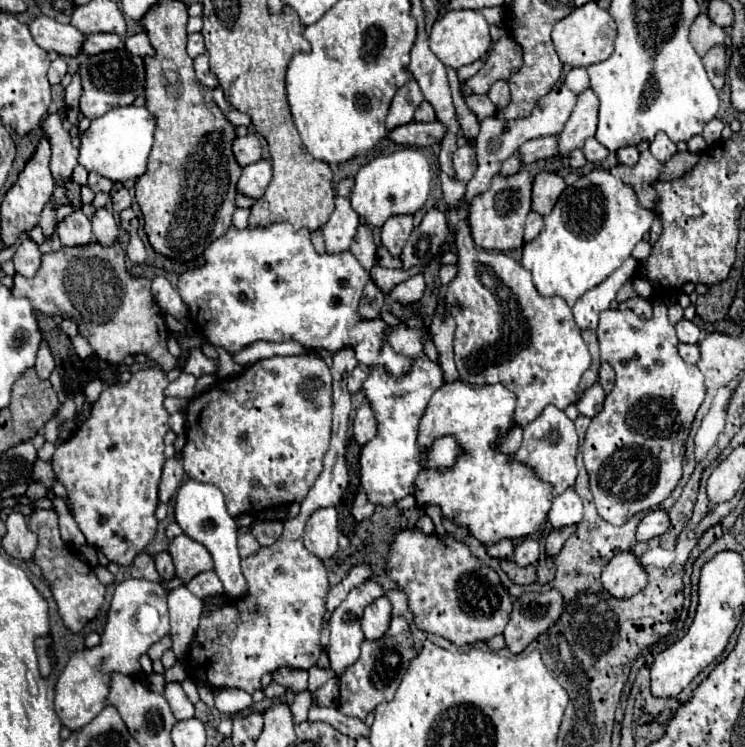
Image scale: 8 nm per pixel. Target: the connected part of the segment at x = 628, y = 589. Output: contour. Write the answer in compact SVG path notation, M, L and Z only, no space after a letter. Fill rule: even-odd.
M632 551L618 553L602 571L602 585L614 597L626 599L636 595L648 583L644 565Z

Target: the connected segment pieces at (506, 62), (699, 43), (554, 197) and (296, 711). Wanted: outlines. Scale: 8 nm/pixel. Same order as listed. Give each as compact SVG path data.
M504 35L494 43L492 53L488 55L484 67L462 85L462 93L486 95L492 83L508 81L520 67L522 67L522 49L512 35Z
M700 13L690 27L690 43L700 57L704 57L710 47L724 43L724 37L724 29L712 23L706 13Z
M546 171L538 173L534 177L534 187L532 187L532 209L540 215L548 215L564 189L566 183L560 175Z
M308 689L296 693L296 699L294 699L292 707L290 707L290 709L292 709L292 715L294 715L294 721L296 721L296 723L304 721L304 719L308 717L310 707L312 707L312 693L310 693Z

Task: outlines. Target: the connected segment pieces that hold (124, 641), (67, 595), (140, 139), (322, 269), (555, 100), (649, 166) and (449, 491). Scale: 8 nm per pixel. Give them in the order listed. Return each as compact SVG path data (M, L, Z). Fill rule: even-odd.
M126 579L116 585L112 605L108 611L108 621L102 633L102 641L92 647L78 651L70 657L68 665L64 667L62 675L58 677L56 683L56 713L62 719L62 725L68 729L76 731L92 717L96 717L104 705L106 697L110 693L110 677L114 673L124 673L124 675L138 675L142 671L140 667L140 657L148 653L148 649L158 643L162 637L170 635L170 619L168 619L168 593L160 583L146 581L146 579ZM142 605L152 605L158 611L158 627L152 633L146 633L140 629L140 609Z
M36 509L28 519L28 529L32 529L38 535L34 563L40 565L40 569L42 569L42 575L56 599L58 613L60 613L66 629L70 629L72 633L82 631L86 627L86 623L90 623L96 617L100 605L104 603L106 587L98 581L94 569L90 565L86 565L78 555L74 555L62 543L60 533L58 533L58 513L54 509Z
M130 105L112 109L106 115L94 119L88 131L82 133L78 163L84 165L88 171L94 171L112 181L124 183L128 179L138 179L146 171L152 135L154 135L154 119L150 117L146 107Z
M272 223L268 227L248 227L236 229L234 225L218 239L214 239L204 249L204 267L194 267L184 271L178 277L178 295L188 307L190 319L198 329L198 335L204 335L212 347L222 347L228 353L240 353L244 347L256 341L282 343L282 341L298 341L310 349L326 349L332 355L340 349L352 349L358 363L366 367L384 367L384 371L392 377L406 375L414 361L408 355L396 353L388 343L388 335L392 325L384 319L362 319L358 313L358 303L362 297L362 289L370 279L370 273L360 265L360 261L350 253L316 253L310 231L294 229L290 223Z
M558 83L552 87L552 91L548 95L544 95L530 117L524 117L524 119L512 119L512 121L506 121L506 119L500 119L500 117L488 117L480 123L480 133L476 137L476 155L478 155L478 171L474 173L474 177L468 181L468 191L466 191L466 199L470 201L476 193L482 193L484 189L488 189L488 181L500 171L500 165L504 159L508 159L516 149L520 149L526 141L530 139L538 139L542 135L558 135L572 109L576 105L576 93L572 93L564 83Z
M650 151L640 153L640 161L634 167L628 165L616 165L614 169L610 169L612 175L620 177L626 185L630 185L636 191L638 203L652 211L658 203L658 193L654 189L654 183L658 181L658 173L660 173L660 161L656 161L656 157L652 157Z
M456 381L442 385L432 395L420 419L420 449L428 449L438 437L452 435L464 451L450 469L424 467L418 471L414 481L416 507L426 511L428 505L438 505L442 517L466 527L482 545L494 545L502 539L524 539L536 533L552 507L552 485L534 479L532 469L512 461L512 455L502 455L490 447L500 433L512 427L514 405L516 395L504 385L484 385L476 389Z

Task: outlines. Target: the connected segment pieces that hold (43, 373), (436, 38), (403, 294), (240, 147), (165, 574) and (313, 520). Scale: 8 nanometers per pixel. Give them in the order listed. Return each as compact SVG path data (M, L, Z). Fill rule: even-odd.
M42 341L40 353L38 353L38 359L36 359L36 375L40 379L50 379L52 371L54 371L54 357L52 357L46 341Z
M462 9L462 11L450 11L440 21L434 23L430 33L430 49L432 53L448 67L460 69L464 65L470 65L478 59L482 59L488 53L492 39L490 39L490 25L484 19L480 11L474 9Z
M418 273L418 275L410 277L408 281L396 285L396 287L392 289L390 297L392 297L394 301L402 303L402 305L410 305L410 303L420 301L422 295L424 295L424 291L426 291L426 281L424 281L424 275Z
M256 135L238 137L238 139L234 141L232 151L234 151L236 161L238 161L242 167L252 165L252 163L256 163L256 161L262 159L262 145L260 145L260 141L258 141Z
M158 553L158 555L156 555L156 571L160 573L160 577L162 577L164 581L170 581L170 579L176 577L174 563L172 563L170 553Z
M324 507L314 511L306 521L304 545L316 557L330 559L339 550L340 535L338 511L335 507Z

